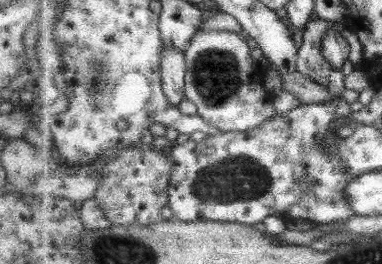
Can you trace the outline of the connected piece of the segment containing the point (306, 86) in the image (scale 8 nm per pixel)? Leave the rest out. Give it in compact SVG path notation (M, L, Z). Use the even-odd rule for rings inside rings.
M299 71L284 74L282 79L284 90L294 94L302 104L325 104L339 97L332 96L332 92L328 88Z

